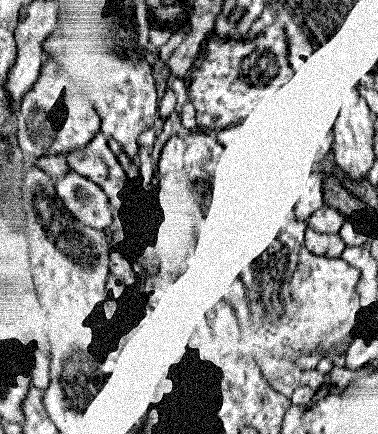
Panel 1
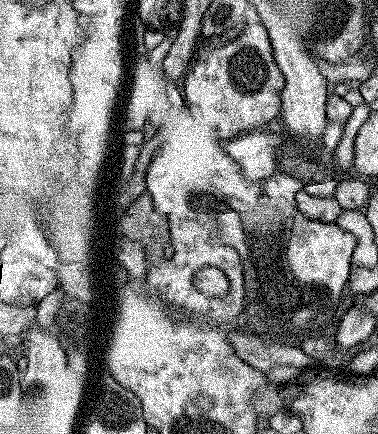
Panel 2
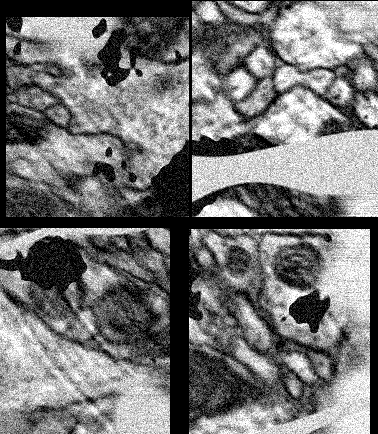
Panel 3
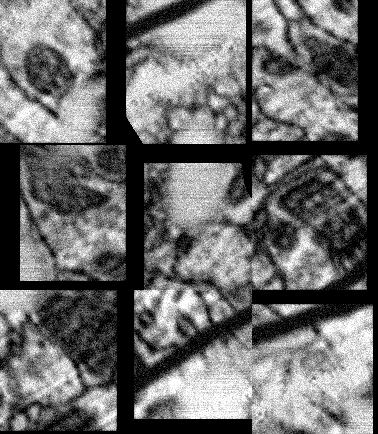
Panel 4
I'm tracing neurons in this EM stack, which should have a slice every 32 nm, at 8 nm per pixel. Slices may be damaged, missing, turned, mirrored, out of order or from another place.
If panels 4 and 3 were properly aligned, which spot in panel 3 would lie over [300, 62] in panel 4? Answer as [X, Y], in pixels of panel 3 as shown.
[70, 196]

